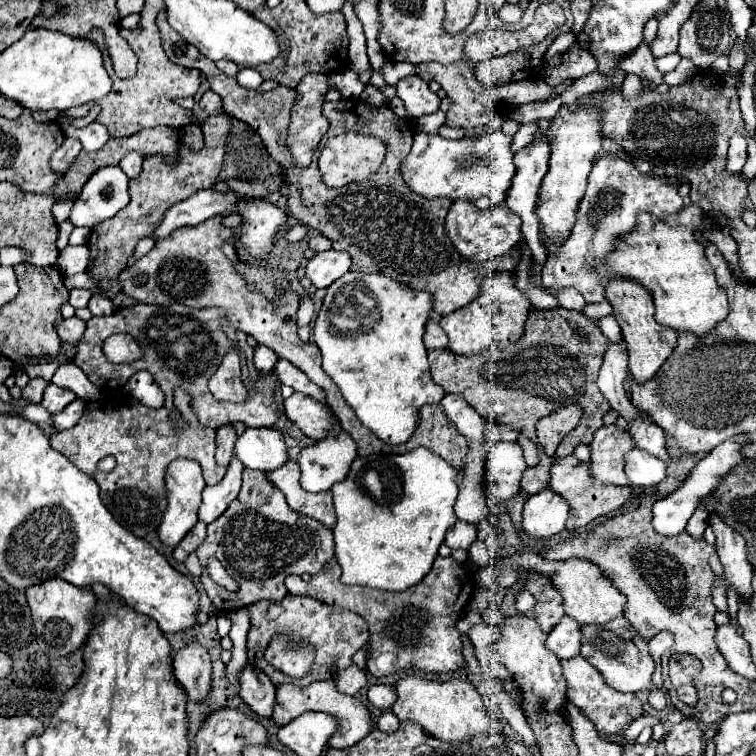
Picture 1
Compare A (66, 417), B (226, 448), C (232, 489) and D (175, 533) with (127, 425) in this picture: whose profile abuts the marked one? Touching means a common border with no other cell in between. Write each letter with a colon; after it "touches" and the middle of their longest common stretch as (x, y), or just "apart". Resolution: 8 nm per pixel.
A: touches (76, 422)
B: touches (214, 450)
C: touches (220, 480)
D: touches (166, 486)

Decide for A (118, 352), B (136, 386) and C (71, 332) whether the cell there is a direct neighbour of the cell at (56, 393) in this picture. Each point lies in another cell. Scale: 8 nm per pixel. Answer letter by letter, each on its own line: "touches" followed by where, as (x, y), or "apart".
A: apart
B: apart
C: apart

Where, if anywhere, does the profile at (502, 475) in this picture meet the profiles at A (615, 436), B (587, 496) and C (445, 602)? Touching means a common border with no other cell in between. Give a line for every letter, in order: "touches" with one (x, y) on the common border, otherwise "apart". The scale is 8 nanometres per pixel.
A: apart
B: apart
C: apart

